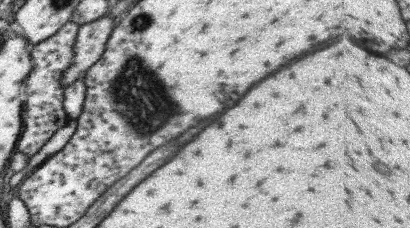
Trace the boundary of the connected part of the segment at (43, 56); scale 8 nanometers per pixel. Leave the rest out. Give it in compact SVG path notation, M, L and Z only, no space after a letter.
M75 22L63 24L56 34L46 40L40 41L40 44L33 45L30 52L34 60L34 68L26 80L26 106L24 106L24 128L18 140L20 152L34 156L36 152L44 146L45 142L62 126L68 124L70 118L64 110L64 86L62 86L62 73L70 67L72 57L74 57L74 43L78 34L79 25Z

